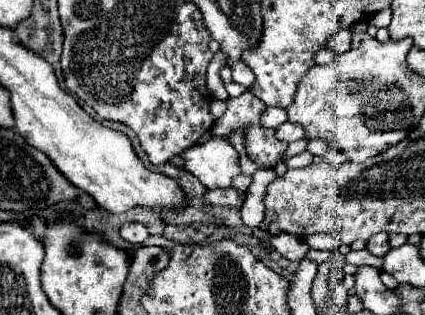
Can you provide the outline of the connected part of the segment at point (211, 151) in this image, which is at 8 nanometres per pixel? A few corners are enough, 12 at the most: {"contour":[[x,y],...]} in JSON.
{"contour":[[221,137],[183,151],[183,167],[207,189],[241,175],[239,153]]}

